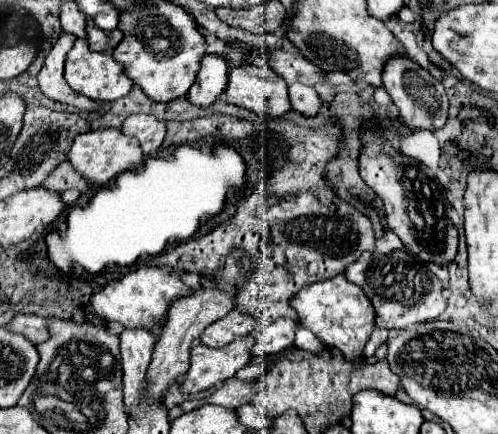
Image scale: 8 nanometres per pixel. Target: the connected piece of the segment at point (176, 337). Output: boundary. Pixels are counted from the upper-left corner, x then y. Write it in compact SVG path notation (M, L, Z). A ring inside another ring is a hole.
M207 281L203 283L201 289L197 289L193 295L177 299L167 313L167 323L161 331L161 337L155 345L153 351L153 361L149 367L149 389L147 395L149 397L163 397L167 387L175 381L175 377L181 377L183 373L187 373L189 369L189 349L193 345L193 341L203 333L203 329L207 325L211 325L213 321L225 317L229 311L233 311L233 293L223 291L215 281Z

